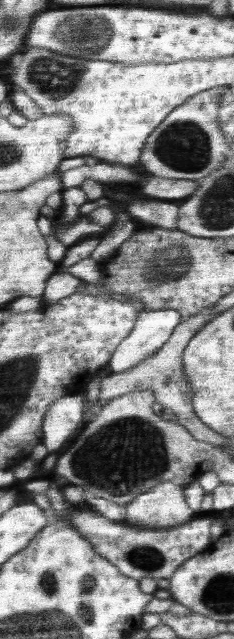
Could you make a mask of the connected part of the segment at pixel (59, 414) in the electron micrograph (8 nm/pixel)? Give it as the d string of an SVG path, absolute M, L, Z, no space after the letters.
M78 394L63 396L51 403L43 418L42 445L48 454L67 445L68 438L85 423L82 421L83 397Z

